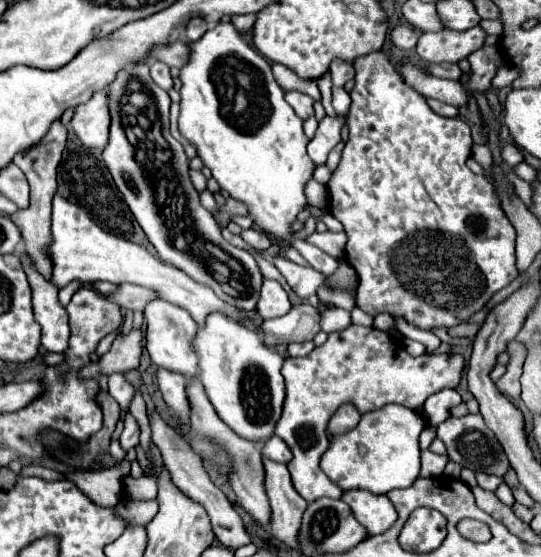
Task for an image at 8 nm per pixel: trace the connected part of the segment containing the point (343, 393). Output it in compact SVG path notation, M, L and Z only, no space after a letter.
M353 323L343 331L331 333L329 339L309 355L285 359L281 373L285 377L287 395L275 435L279 435L293 453L287 467L297 493L307 503L313 503L319 497L341 497L343 491L327 479L319 461L329 443L325 435L327 423L343 403L353 403L361 413L375 411L389 403L415 409L423 405L429 395L441 389L455 389L461 381L463 369L465 359L459 353L429 353L413 357L395 337L375 327Z

